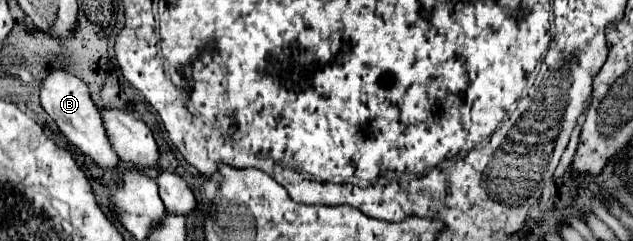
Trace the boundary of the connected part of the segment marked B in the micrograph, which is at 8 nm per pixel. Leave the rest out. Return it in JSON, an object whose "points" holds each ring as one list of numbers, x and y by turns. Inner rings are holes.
{"points":[[50,71,48,77,42,83,40,91,40,103,44,111,56,121,58,129,64,133,64,137,78,147,84,155,92,157,94,163,106,171,118,171,120,167,120,157,116,155,116,149,112,147,112,141,104,129,104,121,100,117,100,111,90,99,90,91,86,83,66,71]]}

